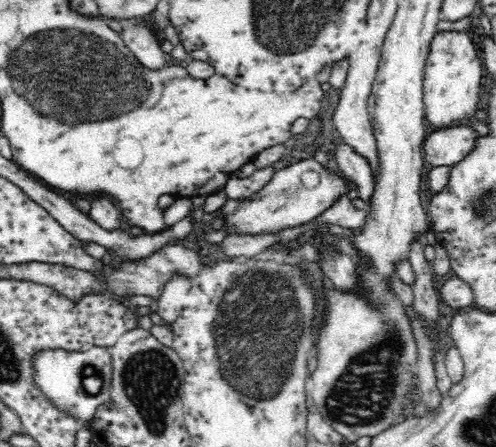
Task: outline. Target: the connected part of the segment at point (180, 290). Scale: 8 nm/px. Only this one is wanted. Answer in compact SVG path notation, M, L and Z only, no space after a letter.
M174 275L174 278L164 286L162 294L156 302L156 312L159 315L160 324L171 326L175 320L179 319L188 300L192 282L192 279L185 278L185 276Z

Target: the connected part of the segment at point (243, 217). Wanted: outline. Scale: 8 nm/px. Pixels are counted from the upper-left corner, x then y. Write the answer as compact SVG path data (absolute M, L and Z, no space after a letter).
M303 157L301 161L281 170L276 170L270 181L248 198L241 200L226 199L218 210L218 217L224 217L221 228L228 235L267 235L286 231L288 227L297 227L320 216L334 202L351 190L344 178L338 178L334 172L327 172L323 166L312 159Z

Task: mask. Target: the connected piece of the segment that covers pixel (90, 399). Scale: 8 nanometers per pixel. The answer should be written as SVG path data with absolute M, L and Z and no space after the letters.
M90 346L80 352L44 349L33 358L35 383L54 406L72 413L82 424L90 422L102 402L110 400L110 382L113 377L111 360L106 347Z

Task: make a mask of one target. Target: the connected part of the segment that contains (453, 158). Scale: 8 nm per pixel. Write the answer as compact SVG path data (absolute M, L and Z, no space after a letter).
M458 125L427 136L423 160L432 167L453 166L461 162L478 144L480 136L469 125Z

